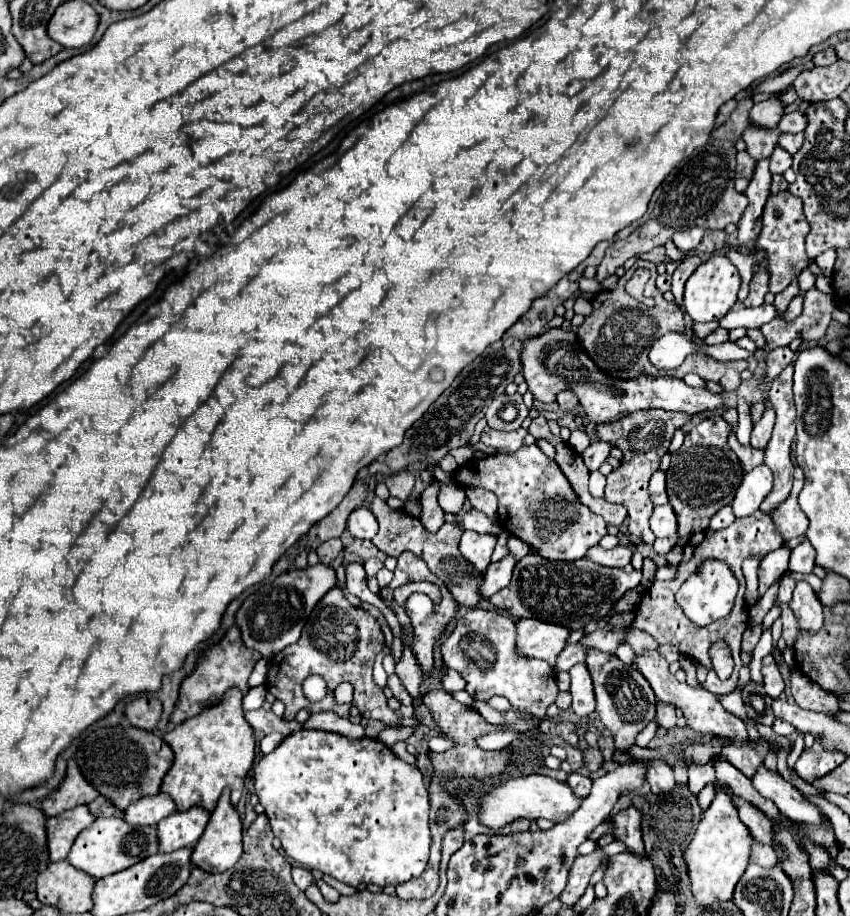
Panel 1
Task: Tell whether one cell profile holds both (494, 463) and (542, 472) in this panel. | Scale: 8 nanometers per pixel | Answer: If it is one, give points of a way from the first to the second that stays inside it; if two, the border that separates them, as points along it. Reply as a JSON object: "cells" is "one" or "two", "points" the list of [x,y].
{"cells":"one","points":[[518,470]]}

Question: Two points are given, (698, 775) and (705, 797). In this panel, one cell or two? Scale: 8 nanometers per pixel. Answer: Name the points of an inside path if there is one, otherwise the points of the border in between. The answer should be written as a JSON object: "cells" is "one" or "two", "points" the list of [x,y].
{"cells":"two","points":[[697,797],[699,795],[699,792],[701,792],[701,790],[703,790],[705,786],[708,786],[710,783],[714,783]]}

